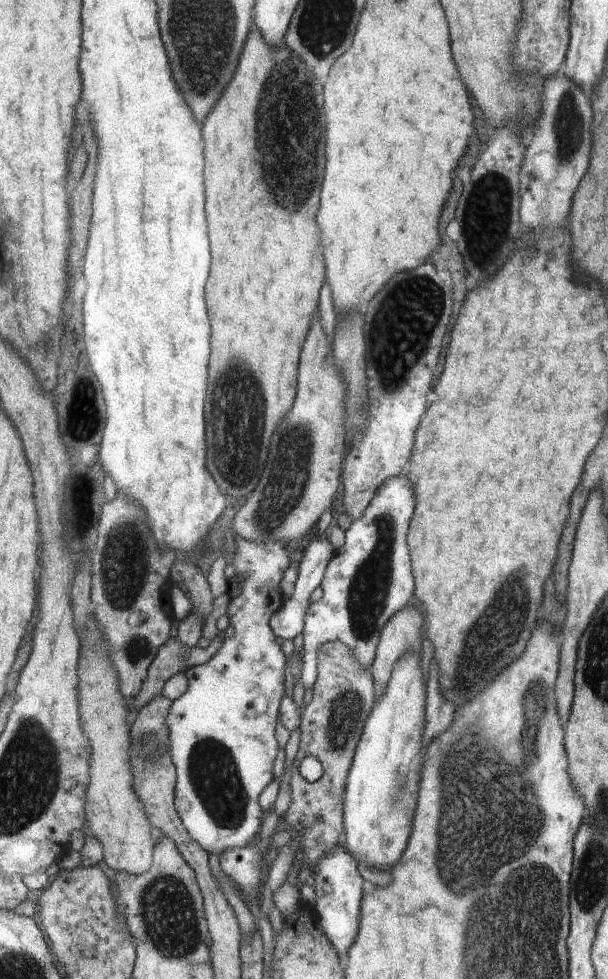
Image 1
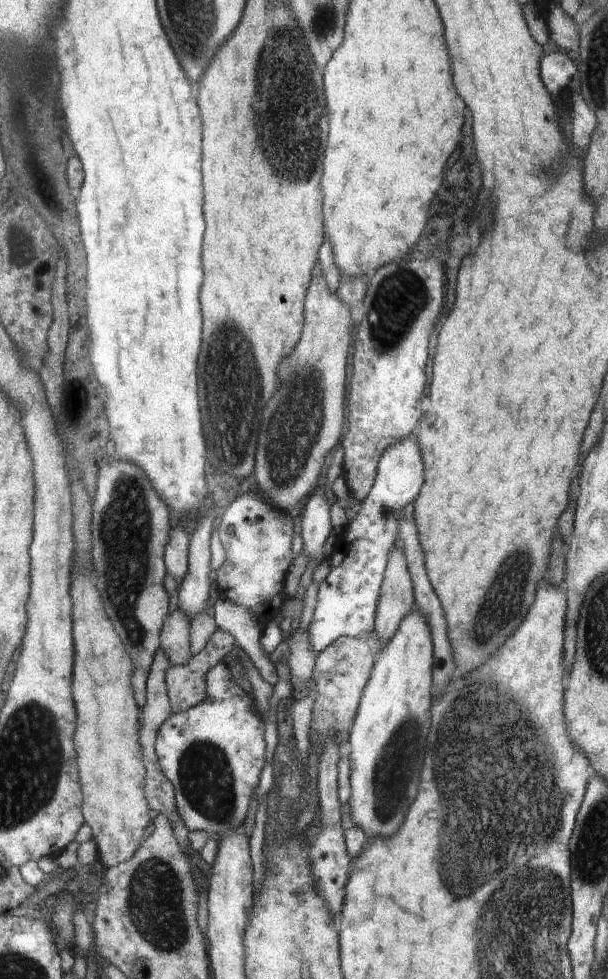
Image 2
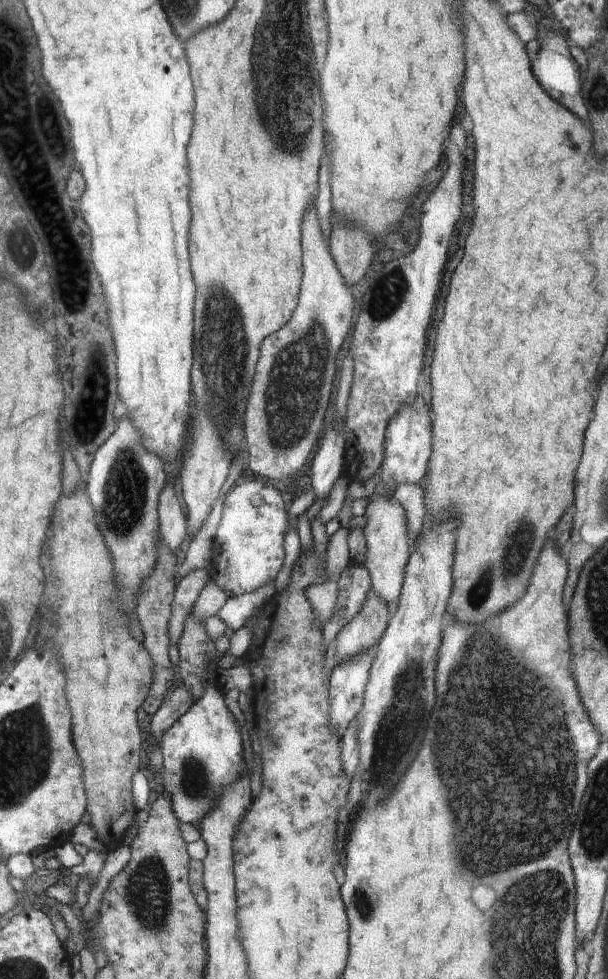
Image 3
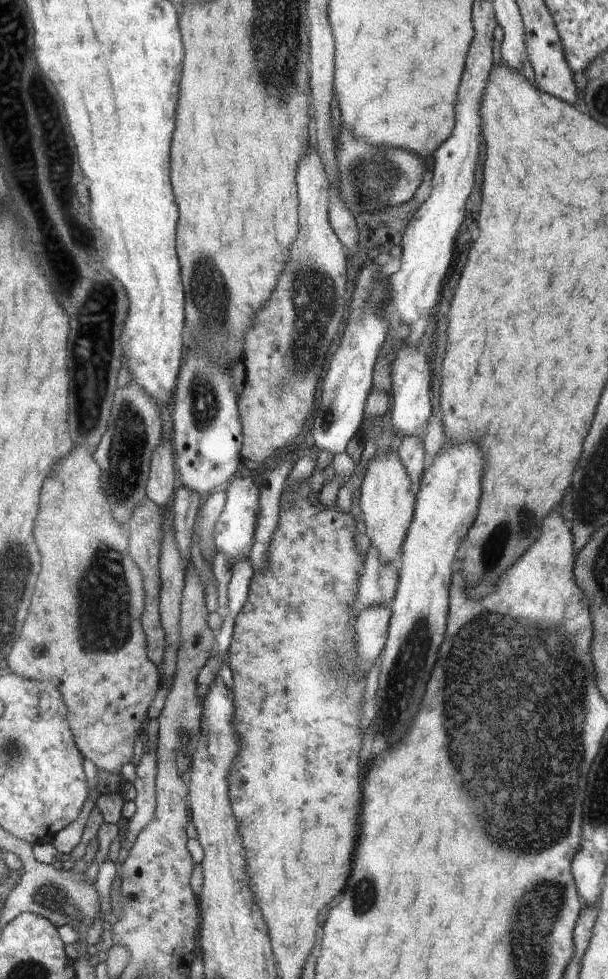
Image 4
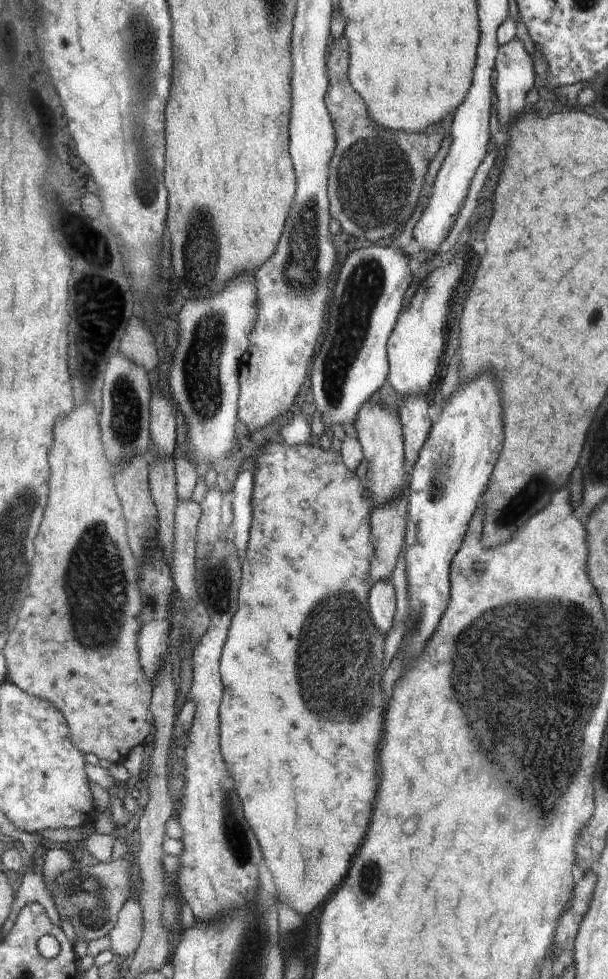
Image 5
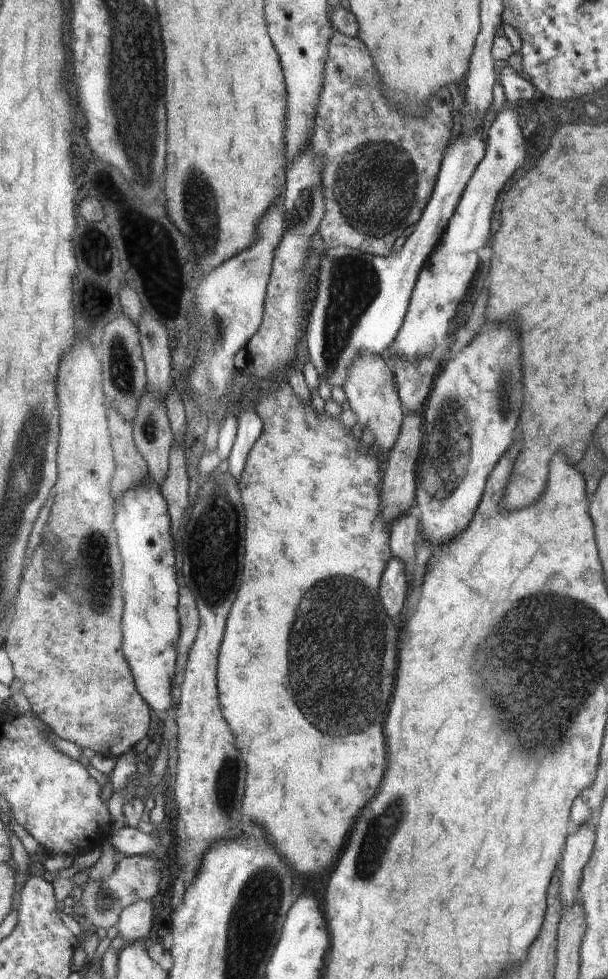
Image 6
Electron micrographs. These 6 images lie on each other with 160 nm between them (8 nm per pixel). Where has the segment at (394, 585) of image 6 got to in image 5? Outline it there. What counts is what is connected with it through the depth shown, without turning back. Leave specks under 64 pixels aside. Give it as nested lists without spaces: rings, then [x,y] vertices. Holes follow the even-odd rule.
[[[390,579],[373,583],[369,595],[369,608],[376,632],[386,634],[393,627],[397,610],[396,588]]]

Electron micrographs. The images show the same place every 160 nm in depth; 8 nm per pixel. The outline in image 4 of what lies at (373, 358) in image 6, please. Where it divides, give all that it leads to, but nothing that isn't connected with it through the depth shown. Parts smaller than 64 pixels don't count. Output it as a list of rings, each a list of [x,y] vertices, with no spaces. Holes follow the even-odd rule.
[[[397,452],[376,453],[367,466],[360,488],[361,529],[370,539],[370,546],[374,546],[380,554],[382,562],[398,563],[416,514],[418,486],[412,484]]]

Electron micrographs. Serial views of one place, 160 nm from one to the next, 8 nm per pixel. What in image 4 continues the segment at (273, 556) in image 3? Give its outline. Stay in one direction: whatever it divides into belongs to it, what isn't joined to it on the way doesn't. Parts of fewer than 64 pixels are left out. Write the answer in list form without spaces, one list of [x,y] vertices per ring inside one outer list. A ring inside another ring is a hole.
[[[235,478],[224,491],[226,492],[226,504],[214,528],[214,541],[218,551],[222,551],[230,558],[233,565],[242,556],[250,558],[250,550],[254,544],[254,532],[256,532],[256,516],[258,516],[258,496],[260,486],[252,478]]]

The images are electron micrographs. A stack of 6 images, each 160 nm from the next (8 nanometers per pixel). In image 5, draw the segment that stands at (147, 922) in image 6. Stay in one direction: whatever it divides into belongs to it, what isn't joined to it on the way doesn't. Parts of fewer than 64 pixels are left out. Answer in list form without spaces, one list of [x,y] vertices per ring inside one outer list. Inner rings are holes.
[[[136,897],[129,898],[121,908],[117,916],[116,926],[109,932],[111,940],[111,949],[113,954],[118,954],[120,959],[127,958],[128,955],[134,954],[139,947],[144,936],[144,909]]]

